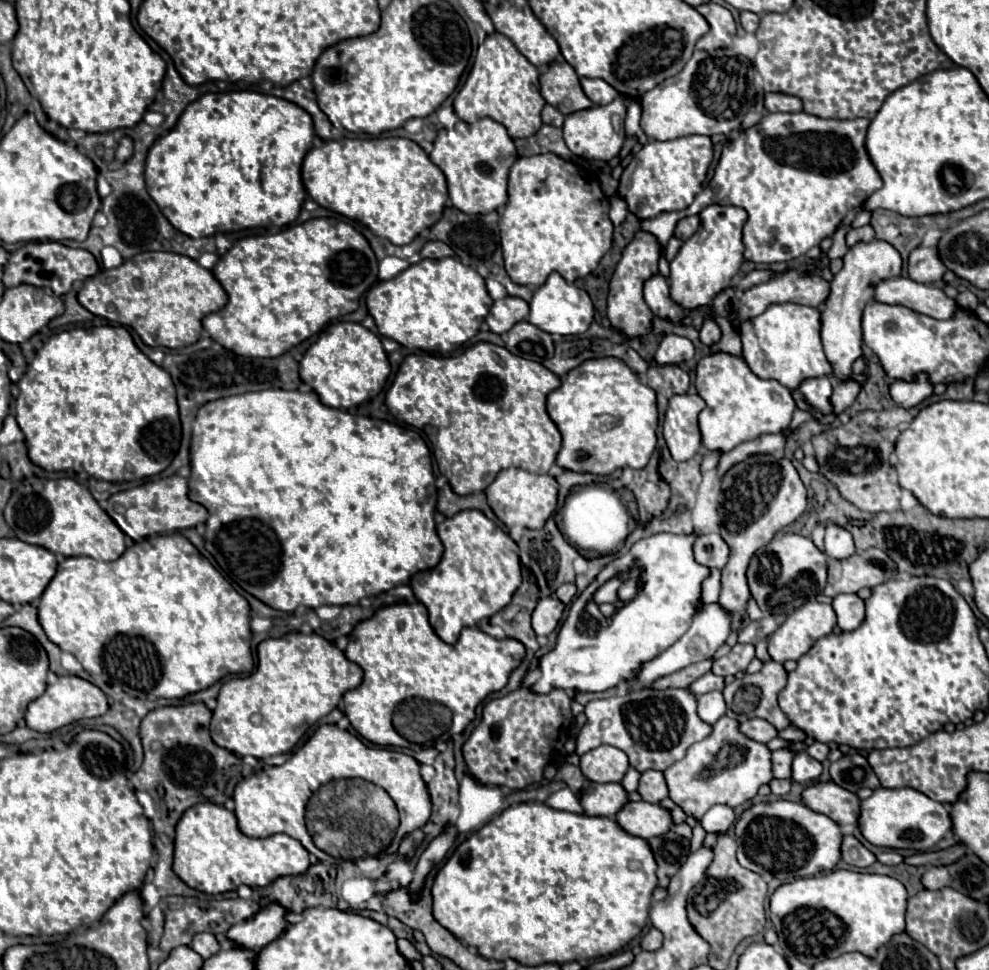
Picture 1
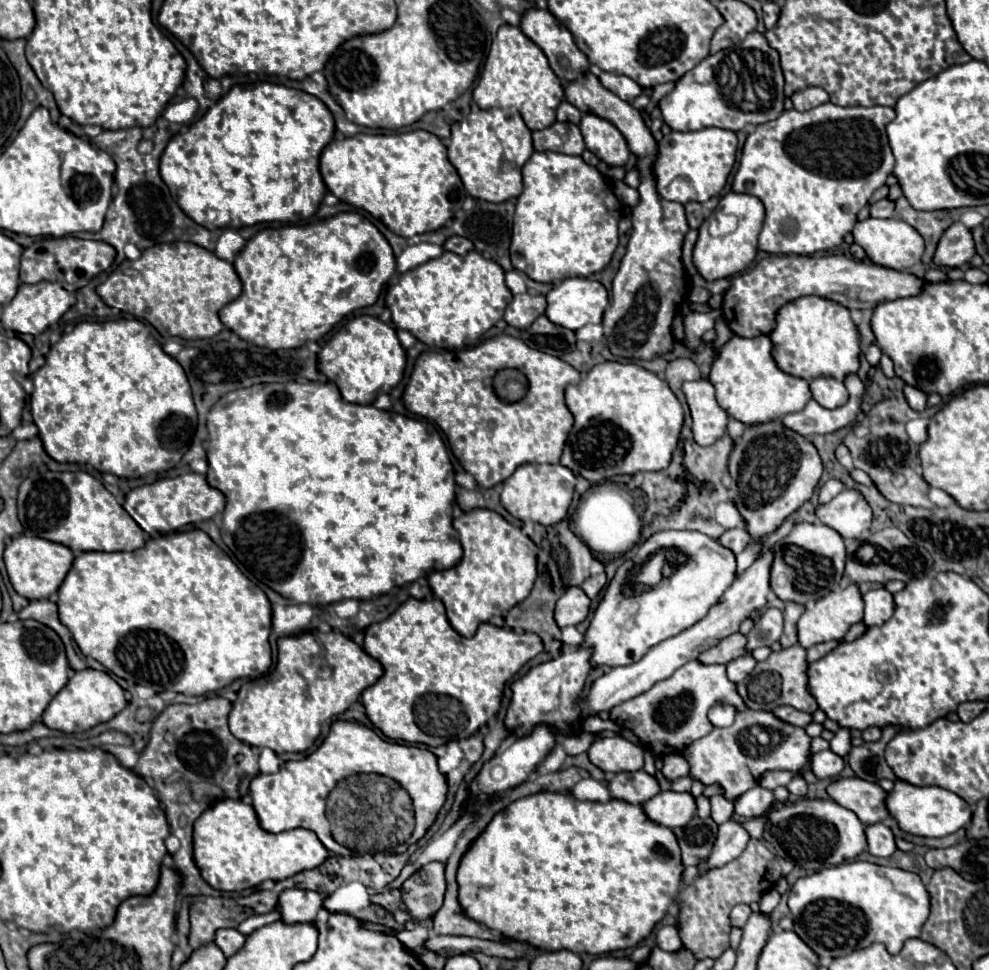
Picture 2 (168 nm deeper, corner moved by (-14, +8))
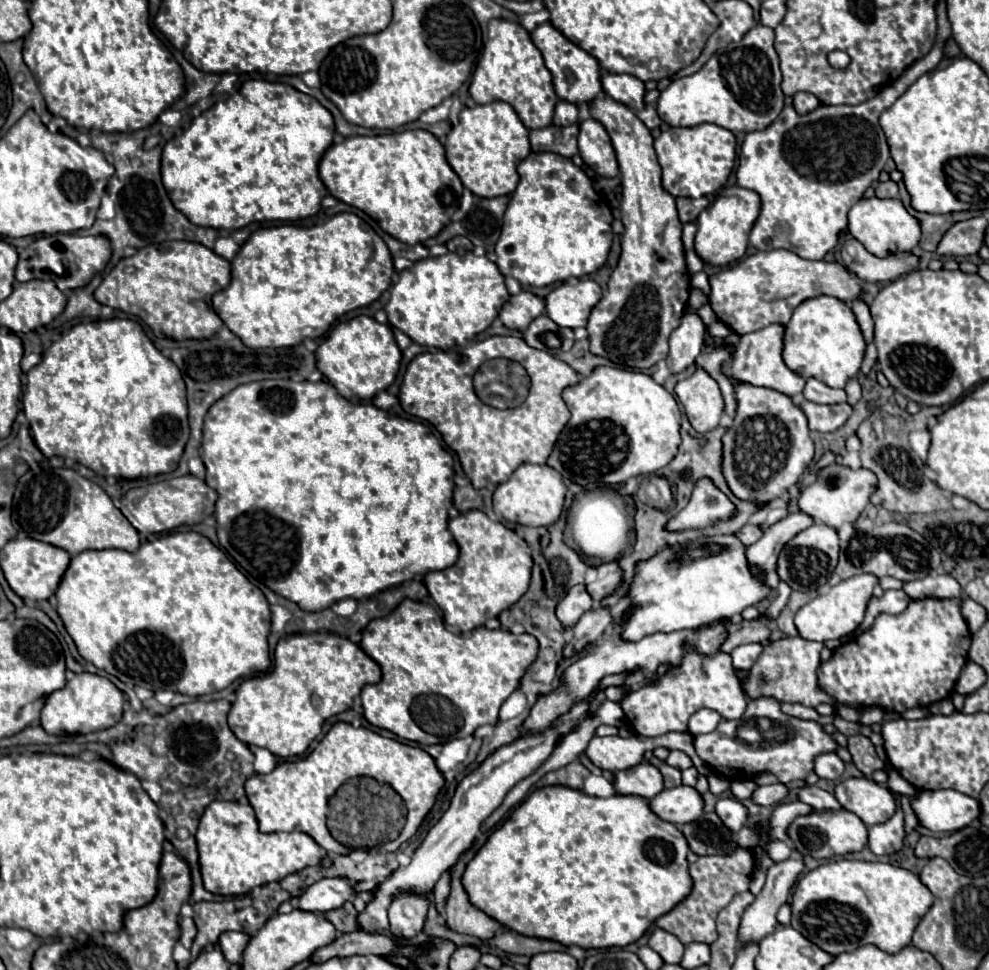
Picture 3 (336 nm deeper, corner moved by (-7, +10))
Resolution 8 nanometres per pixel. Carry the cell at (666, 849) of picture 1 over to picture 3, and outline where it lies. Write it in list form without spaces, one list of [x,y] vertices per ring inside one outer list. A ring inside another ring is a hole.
[[[705,812],[699,820],[679,824],[677,828],[685,834],[689,848],[699,856],[729,854],[733,848],[739,848],[737,840],[733,840],[733,834],[715,812]]]

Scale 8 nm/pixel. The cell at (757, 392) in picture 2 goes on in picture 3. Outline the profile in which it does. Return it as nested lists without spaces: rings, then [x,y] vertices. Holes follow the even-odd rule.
[[[769,324],[763,330],[757,330],[757,332],[741,336],[731,360],[725,366],[725,374],[729,378],[741,380],[741,382],[749,382],[749,384],[755,384],[755,386],[763,386],[763,388],[771,388],[771,390],[783,392],[787,396],[795,396],[795,394],[803,392],[805,380],[801,376],[797,376],[795,372],[791,372],[785,366],[783,358],[781,358],[783,334],[785,334],[785,326]]]

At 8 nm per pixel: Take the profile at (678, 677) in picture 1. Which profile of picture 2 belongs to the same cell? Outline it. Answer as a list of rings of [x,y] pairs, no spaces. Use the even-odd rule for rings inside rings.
[[[740,632],[724,638],[718,642],[718,646],[702,652],[698,656],[698,662],[708,662],[708,664],[728,664],[730,660],[738,658],[744,654],[744,644],[746,644],[746,636],[742,636]]]

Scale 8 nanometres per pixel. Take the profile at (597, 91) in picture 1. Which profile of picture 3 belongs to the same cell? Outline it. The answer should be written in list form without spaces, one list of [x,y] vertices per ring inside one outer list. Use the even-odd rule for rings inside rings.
[[[603,74],[601,78],[603,90],[609,98],[615,102],[625,104],[631,110],[643,110],[645,108],[645,84],[629,74]]]

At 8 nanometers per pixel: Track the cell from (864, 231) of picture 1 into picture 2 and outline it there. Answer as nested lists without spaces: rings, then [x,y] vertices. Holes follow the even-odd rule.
[[[888,198],[876,202],[872,208],[870,208],[870,216],[872,218],[894,218],[896,212],[894,212],[894,202],[890,202]]]

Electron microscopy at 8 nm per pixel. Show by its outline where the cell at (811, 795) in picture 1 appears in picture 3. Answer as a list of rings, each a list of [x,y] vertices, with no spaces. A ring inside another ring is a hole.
[[[869,778],[843,780],[835,788],[835,798],[845,810],[857,814],[867,826],[889,820],[897,810],[891,790]]]

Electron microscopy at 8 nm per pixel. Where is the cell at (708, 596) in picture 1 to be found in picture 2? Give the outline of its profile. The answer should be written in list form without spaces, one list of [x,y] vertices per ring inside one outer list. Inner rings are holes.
[[[752,542],[752,544],[748,544],[748,548],[742,554],[736,554],[736,562],[738,562],[736,576],[740,576],[756,560],[756,552],[760,550],[760,546],[762,546],[762,542]]]

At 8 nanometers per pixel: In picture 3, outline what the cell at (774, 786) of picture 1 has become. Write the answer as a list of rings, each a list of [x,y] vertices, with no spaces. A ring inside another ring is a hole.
[[[805,786],[799,790],[799,800],[811,804],[815,810],[839,810],[841,804],[831,792],[825,792],[817,786]]]

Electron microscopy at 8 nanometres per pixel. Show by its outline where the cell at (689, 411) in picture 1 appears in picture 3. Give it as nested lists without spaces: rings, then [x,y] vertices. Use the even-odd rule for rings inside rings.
[[[697,368],[693,376],[681,380],[675,386],[675,394],[697,432],[709,432],[719,424],[723,414],[723,396],[717,382],[703,368]]]

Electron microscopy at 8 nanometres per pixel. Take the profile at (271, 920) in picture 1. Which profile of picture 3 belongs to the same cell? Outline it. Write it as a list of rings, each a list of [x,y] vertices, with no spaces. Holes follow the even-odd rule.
[[[321,878],[299,896],[299,908],[309,912],[327,912],[341,908],[357,896],[355,886],[347,878]]]

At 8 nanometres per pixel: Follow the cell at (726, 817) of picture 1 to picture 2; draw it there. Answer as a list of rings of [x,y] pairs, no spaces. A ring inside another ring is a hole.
[[[756,786],[752,790],[746,790],[740,798],[736,798],[734,812],[744,818],[758,818],[772,806],[772,802],[774,802],[772,790]]]

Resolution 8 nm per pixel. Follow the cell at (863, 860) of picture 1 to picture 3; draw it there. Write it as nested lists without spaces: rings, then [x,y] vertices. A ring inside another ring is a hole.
[[[901,808],[887,822],[869,826],[869,848],[877,856],[893,854],[901,850],[903,840],[905,840],[905,828],[903,828],[903,810]]]

